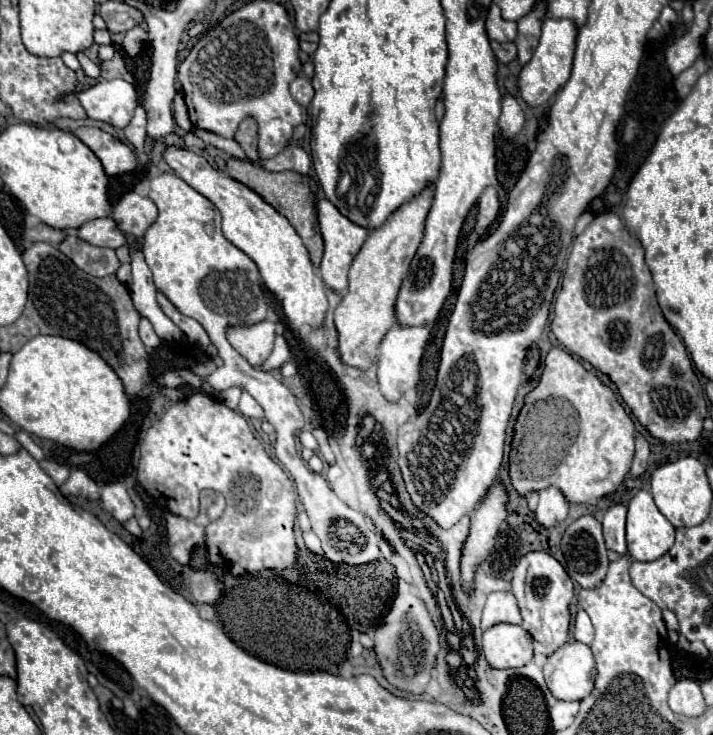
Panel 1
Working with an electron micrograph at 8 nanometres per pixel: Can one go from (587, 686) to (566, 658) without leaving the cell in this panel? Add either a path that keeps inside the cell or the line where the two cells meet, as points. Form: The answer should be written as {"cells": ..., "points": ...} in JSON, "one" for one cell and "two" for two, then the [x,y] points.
{"cells":"one","points":[[573,674]]}

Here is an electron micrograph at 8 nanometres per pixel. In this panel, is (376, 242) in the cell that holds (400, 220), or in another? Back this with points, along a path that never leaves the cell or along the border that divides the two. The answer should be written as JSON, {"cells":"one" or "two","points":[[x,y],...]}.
{"cells":"one","points":[[392,234]]}

